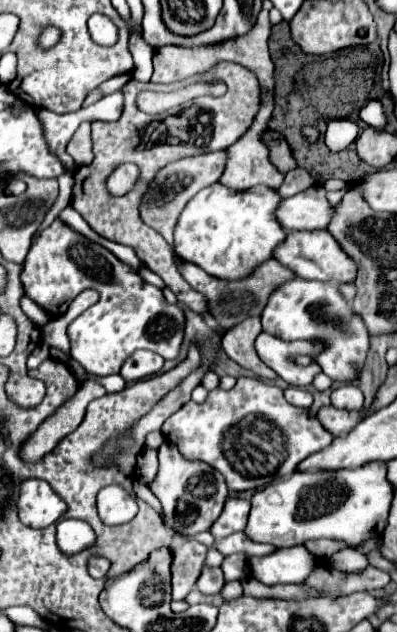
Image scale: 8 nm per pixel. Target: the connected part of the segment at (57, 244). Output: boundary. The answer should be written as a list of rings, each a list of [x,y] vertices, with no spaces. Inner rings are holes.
[[[59,218],[39,232],[23,266],[21,282],[25,294],[51,314],[63,314],[85,288],[95,288],[101,294],[99,302],[69,326],[71,358],[83,364],[89,374],[119,374],[121,362],[139,348],[157,352],[165,360],[179,356],[185,334],[185,312],[177,304],[169,304],[161,288],[147,284],[135,270],[113,258],[109,250],[89,242],[89,238],[77,234]]]

